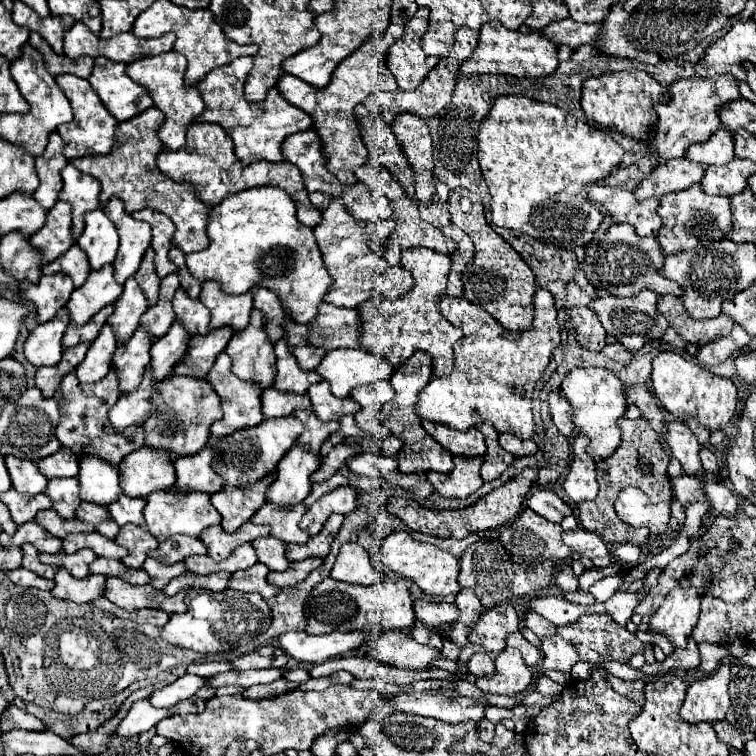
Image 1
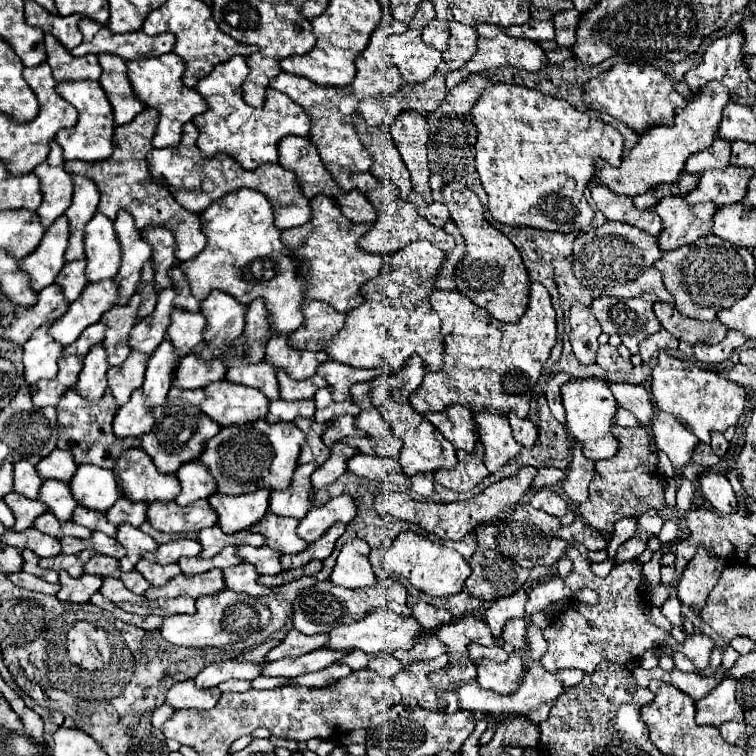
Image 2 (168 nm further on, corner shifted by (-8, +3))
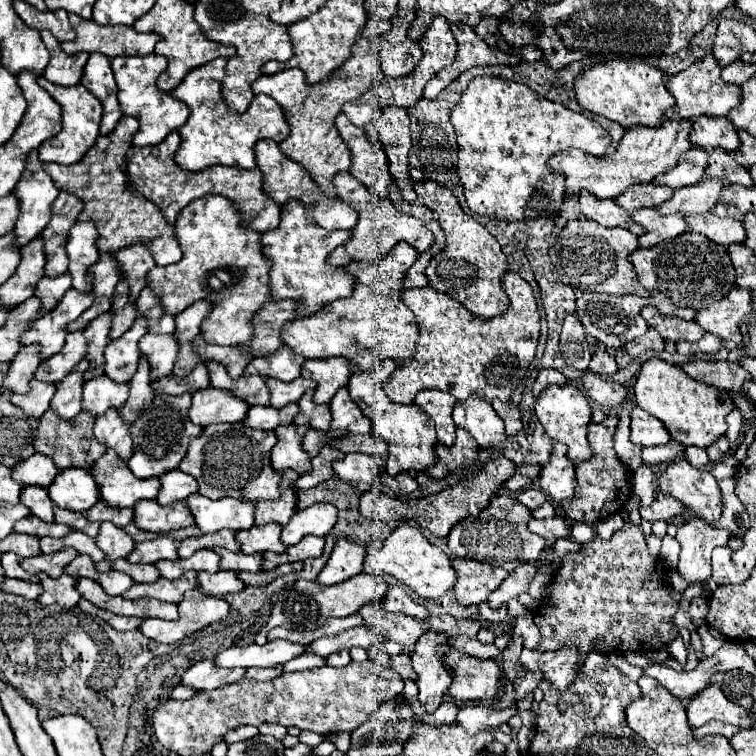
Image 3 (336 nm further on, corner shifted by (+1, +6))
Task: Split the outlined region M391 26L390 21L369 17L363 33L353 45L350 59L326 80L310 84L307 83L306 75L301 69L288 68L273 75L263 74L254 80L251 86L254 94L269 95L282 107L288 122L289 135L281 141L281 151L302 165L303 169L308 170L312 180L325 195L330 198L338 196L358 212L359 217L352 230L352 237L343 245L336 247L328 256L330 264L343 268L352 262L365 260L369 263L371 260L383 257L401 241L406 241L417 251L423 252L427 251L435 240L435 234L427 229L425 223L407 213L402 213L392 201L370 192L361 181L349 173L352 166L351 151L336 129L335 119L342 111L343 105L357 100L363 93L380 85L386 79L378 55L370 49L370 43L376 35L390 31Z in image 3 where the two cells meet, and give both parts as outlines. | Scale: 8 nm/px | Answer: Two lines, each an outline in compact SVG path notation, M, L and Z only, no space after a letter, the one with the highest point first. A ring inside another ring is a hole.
M369 17L363 33L354 43L352 56L326 80L307 83L306 75L298 68L283 69L273 75L263 74L252 82L254 94L269 95L279 103L289 126L289 135L281 141L281 151L303 169L308 170L317 187L330 198L336 198L337 190L333 184L334 175L349 171L352 166L351 151L336 129L335 119L347 102L357 100L385 80L378 55L370 49L376 35L390 31L392 23L377 17Z
M349 171L338 172L334 175L333 184L337 190L339 199L346 201L347 205L358 212L358 221L352 230L352 237L336 247L328 256L328 262L332 265L346 268L349 263L365 260L369 263L371 260L383 257L388 253L394 245L401 241L406 241L411 247L415 247L417 251L423 252L433 245L435 234L427 229L425 223L421 223L419 219L411 217L407 213L402 213L392 201L382 199L375 193L370 192L367 187L358 181Z

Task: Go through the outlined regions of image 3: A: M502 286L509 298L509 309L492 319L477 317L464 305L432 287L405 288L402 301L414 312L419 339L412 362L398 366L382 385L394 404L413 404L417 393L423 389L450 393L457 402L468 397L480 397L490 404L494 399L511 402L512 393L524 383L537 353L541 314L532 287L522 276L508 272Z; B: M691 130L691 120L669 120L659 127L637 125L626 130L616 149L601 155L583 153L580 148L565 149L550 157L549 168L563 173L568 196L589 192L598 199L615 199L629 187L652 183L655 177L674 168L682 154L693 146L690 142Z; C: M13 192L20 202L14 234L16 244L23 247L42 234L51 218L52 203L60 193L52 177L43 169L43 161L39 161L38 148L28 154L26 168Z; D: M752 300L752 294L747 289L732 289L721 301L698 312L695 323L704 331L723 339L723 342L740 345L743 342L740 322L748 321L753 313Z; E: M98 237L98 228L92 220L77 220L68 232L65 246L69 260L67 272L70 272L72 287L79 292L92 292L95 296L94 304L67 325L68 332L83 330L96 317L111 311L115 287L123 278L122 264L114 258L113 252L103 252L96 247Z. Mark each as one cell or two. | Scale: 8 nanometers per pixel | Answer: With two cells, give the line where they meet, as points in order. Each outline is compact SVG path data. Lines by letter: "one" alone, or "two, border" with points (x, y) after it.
A: one
B: one
C: one
D: one
E: two, border (99, 250), (97, 260), (89, 269), (92, 278), (91, 291)

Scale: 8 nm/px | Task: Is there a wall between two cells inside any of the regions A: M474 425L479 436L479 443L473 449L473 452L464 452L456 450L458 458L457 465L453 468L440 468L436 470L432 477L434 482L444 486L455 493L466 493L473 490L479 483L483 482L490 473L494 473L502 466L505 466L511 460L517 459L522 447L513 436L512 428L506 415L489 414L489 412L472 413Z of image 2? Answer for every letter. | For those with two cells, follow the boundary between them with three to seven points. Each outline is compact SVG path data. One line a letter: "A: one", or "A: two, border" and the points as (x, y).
A: two, border (480, 442), (483, 448), (483, 463), (489, 473)

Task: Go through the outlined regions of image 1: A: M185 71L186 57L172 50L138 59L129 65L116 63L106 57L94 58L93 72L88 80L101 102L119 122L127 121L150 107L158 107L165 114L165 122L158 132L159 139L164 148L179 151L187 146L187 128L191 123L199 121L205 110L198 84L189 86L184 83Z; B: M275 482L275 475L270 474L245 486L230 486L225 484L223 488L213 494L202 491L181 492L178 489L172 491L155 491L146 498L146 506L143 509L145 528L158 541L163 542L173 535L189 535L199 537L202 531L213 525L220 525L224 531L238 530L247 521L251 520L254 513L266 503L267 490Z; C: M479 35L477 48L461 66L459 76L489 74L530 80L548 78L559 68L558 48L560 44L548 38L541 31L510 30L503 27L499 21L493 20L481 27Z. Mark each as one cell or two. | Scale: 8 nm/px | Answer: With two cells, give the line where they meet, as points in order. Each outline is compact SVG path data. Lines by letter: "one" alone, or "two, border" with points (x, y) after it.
A: two, border (127, 65), (125, 72), (132, 80), (138, 82), (146, 90), (151, 96), (154, 105)
B: two, border (210, 494), (209, 500), (221, 518), (220, 524)
C: one

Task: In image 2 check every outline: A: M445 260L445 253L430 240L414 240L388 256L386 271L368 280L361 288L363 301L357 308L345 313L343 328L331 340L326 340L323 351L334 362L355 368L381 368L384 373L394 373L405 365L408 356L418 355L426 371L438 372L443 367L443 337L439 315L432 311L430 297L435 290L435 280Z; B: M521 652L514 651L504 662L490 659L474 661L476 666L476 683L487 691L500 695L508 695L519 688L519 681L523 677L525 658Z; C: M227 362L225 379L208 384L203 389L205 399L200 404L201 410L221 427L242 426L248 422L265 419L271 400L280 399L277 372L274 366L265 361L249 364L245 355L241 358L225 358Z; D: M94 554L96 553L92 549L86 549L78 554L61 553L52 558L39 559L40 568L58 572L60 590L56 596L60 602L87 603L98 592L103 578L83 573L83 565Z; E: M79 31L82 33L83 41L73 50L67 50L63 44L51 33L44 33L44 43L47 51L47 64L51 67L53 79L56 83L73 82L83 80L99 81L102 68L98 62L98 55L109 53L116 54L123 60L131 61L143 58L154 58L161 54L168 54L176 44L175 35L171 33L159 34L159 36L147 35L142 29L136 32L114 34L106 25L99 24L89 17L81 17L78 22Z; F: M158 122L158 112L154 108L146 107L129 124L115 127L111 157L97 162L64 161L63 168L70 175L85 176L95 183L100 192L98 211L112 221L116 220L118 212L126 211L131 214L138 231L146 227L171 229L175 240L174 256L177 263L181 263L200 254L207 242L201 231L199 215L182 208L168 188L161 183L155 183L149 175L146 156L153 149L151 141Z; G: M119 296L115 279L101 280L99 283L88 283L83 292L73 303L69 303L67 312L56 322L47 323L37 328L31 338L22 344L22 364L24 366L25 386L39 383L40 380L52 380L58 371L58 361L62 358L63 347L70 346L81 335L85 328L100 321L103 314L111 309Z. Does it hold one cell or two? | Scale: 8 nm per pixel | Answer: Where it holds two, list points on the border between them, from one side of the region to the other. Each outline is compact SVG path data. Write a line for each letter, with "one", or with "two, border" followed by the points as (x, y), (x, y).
A: one
B: one
C: two, border (225, 379), (258, 389), (270, 400)
D: two, border (58, 573), (64, 570), (73, 577), (83, 574)
E: two, border (69, 51), (76, 56), (85, 53), (97, 55)
F: one
G: two, border (51, 323), (48, 327), (48, 333), (64, 346)

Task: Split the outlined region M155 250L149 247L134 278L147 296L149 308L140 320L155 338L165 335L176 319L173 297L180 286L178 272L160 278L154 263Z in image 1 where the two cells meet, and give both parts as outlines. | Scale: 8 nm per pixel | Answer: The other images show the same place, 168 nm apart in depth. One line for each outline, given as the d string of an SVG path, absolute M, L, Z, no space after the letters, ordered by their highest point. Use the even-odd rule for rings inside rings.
M149 247L134 275L137 284L147 296L149 306L156 305L160 291L160 277L157 276L154 259L155 250Z
M178 272L160 278L160 291L156 305L149 306L143 313L140 324L147 326L148 331L155 338L165 335L171 324L176 319L173 297L176 289L180 286Z

